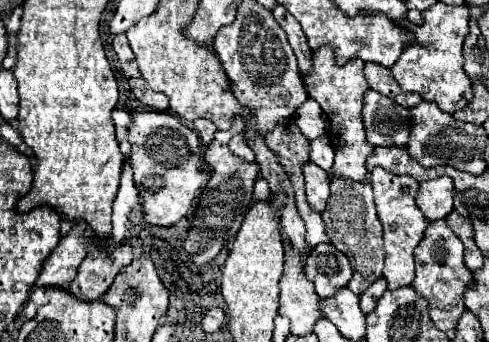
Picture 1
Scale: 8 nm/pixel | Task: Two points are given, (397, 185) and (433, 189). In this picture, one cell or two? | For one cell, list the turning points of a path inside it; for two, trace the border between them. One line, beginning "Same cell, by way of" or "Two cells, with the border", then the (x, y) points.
Two cells, with the border (419, 183), (419, 190), (416, 194), (416, 206), (420, 208), (422, 214), (424, 214), (424, 216), (429, 220), (429, 222)

